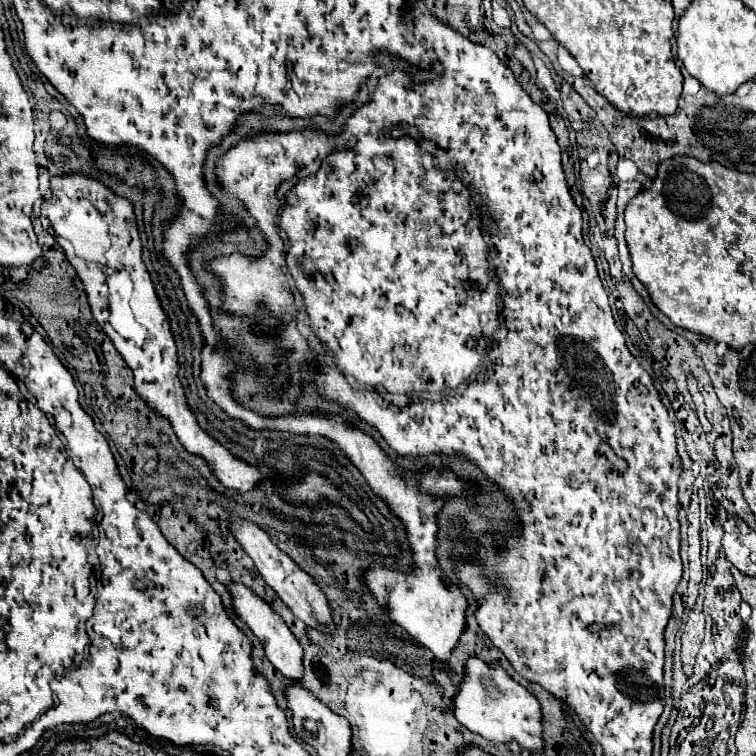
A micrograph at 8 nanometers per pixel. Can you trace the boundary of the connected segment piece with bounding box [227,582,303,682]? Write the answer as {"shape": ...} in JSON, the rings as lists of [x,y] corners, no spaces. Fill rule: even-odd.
{"shape":[[[227,584],[227,590],[231,592],[231,598],[233,598],[233,608],[237,612],[237,616],[253,630],[253,634],[261,640],[263,648],[265,648],[265,654],[269,658],[269,662],[287,678],[291,680],[301,680],[303,676],[303,648],[301,644],[297,642],[297,638],[293,636],[293,632],[287,628],[287,624],[281,620],[281,616],[277,616],[273,612],[273,608],[263,602],[259,596],[255,596],[247,586],[243,584]]]}

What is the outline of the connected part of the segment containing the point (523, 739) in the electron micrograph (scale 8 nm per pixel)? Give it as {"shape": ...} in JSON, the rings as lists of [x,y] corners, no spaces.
{"shape":[[[475,656],[467,660],[461,690],[455,696],[455,716],[467,730],[493,744],[509,744],[515,740],[519,750],[527,750],[529,754],[543,754],[545,750],[541,706],[537,698],[515,682],[499,664],[487,664]]]}

